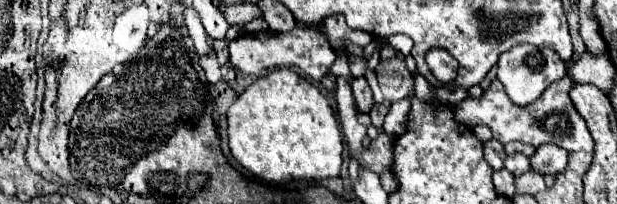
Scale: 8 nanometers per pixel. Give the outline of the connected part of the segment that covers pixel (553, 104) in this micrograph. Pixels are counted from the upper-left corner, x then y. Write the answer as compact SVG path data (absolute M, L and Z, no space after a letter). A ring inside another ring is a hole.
M569 76L553 82L543 94L541 98L537 98L537 102L529 104L529 106L515 106L499 80L493 80L491 86L483 92L481 98L475 100L463 100L461 104L455 106L455 120L459 120L461 124L465 124L467 128L475 128L477 124L489 126L495 140L507 144L513 140L531 144L531 146L541 146L545 142L553 142L561 148L565 148L567 152L593 152L595 150L595 142L591 138L591 132L585 124L585 120L579 116L579 112L575 110L571 98L569 98L569 84L573 84L573 80Z

